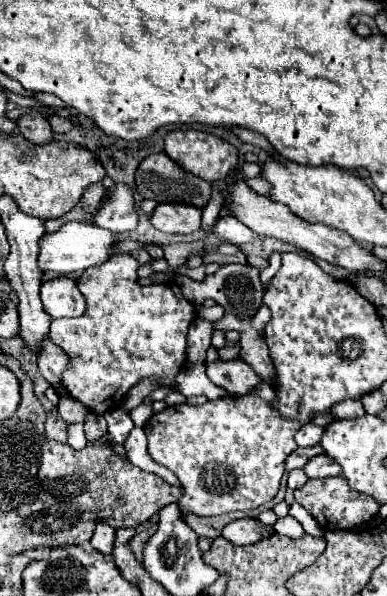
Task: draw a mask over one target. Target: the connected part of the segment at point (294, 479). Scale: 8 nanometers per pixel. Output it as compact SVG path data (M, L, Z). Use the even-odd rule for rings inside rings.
M294 469L294 471L288 473L288 487L290 489L300 489L306 481L308 481L308 477L302 469Z

